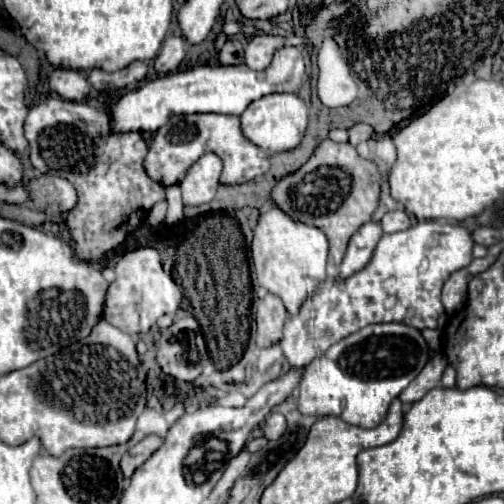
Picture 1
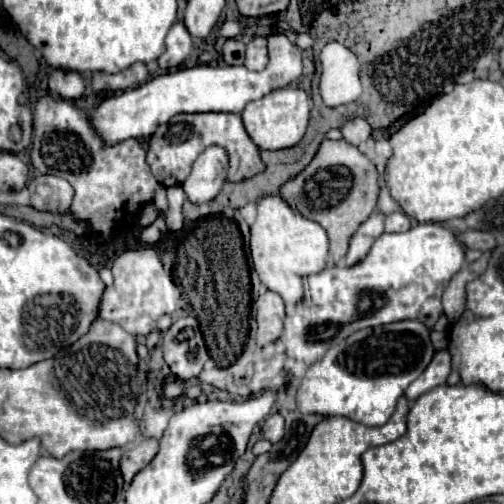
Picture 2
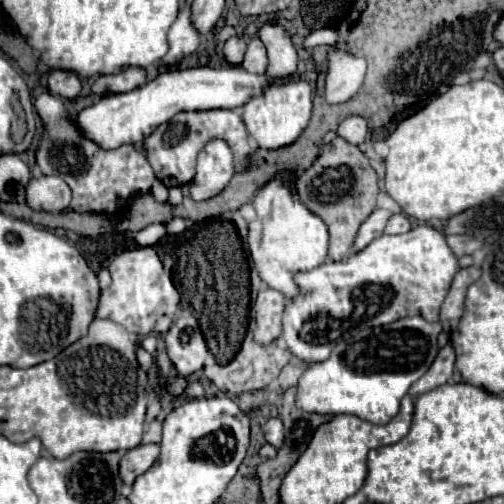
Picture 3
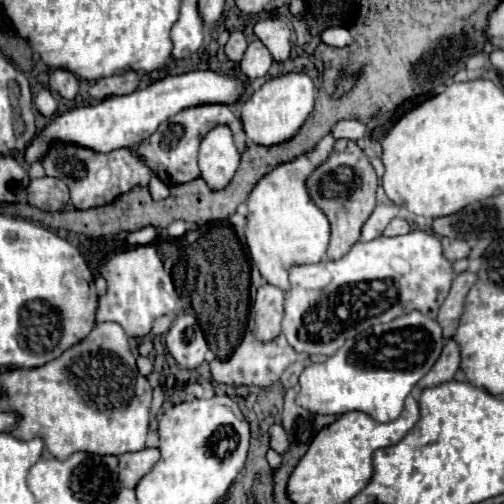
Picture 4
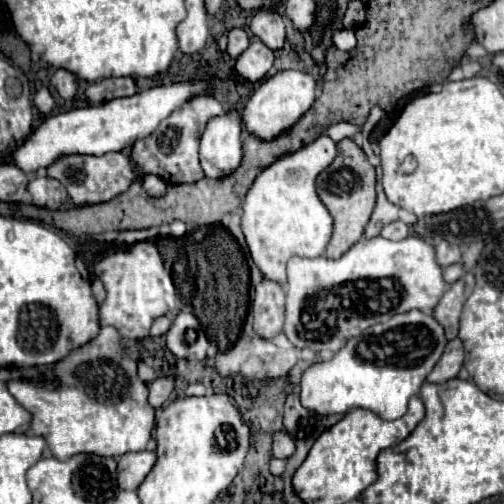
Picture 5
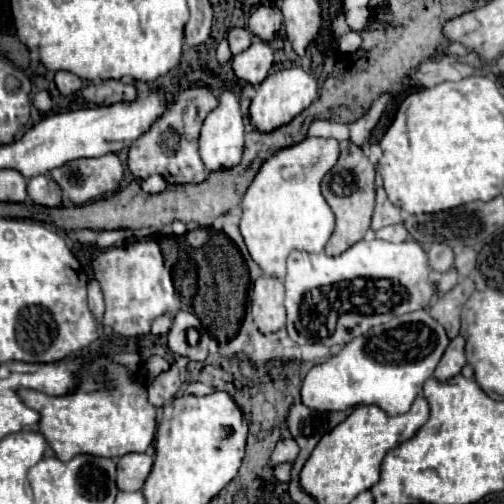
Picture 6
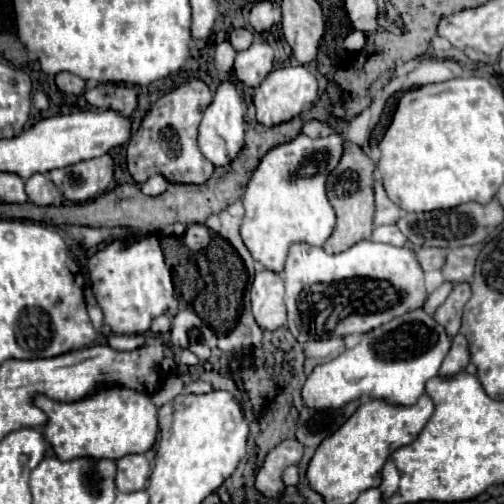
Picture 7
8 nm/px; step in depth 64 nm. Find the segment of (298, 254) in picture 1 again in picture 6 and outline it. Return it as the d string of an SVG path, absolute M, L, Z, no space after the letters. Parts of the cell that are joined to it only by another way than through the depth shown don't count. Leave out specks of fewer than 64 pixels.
M304 138L302 142L282 148L274 152L258 170L252 184L248 186L244 198L242 198L242 222L240 232L246 242L246 248L252 256L252 260L264 270L266 276L280 276L284 278L286 272L286 258L292 250L306 250L306 252L322 252L328 238L334 230L334 212L330 210L328 202L324 200L320 192L320 182L326 176L326 172L332 170L332 166L338 160L340 144L334 138Z

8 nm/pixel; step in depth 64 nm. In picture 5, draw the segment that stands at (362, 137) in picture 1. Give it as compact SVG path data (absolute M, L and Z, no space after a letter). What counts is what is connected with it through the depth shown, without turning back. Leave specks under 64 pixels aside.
M336 124L336 126L330 126L324 134L332 136L336 142L340 142L344 138L352 138L356 130L358 130L358 126L352 126L352 124Z

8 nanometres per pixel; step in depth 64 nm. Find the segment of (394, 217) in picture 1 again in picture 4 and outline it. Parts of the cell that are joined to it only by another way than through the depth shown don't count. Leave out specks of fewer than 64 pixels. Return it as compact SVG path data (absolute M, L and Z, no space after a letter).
M394 218L386 230L384 230L384 236L402 236L402 234L408 234L410 232L410 226L406 220L400 220L400 218Z

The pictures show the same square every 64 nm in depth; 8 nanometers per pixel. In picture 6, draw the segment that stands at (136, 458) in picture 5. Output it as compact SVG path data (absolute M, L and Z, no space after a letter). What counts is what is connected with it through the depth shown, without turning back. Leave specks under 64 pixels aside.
M126 454L118 458L118 490L124 492L134 492L142 490L150 468L152 468L152 458L148 454Z

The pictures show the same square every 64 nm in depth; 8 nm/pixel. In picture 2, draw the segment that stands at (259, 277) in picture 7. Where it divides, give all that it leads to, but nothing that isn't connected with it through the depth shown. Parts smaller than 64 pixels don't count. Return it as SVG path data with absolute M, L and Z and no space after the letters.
M266 290L260 294L256 300L256 322L258 322L258 332L256 332L256 342L258 346L266 346L282 334L282 320L284 320L284 300L280 294Z

